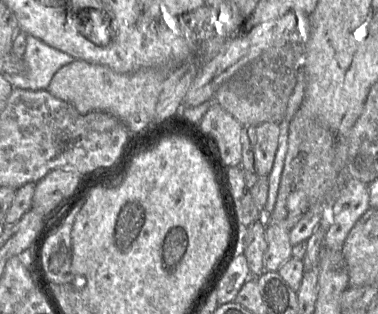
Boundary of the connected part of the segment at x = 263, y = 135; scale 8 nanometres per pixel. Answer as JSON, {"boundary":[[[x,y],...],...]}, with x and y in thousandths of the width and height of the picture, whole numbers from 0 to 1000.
{"boundary":[[[698,389],[677,401],[675,551],[709,564],[738,455],[741,392]]]}

